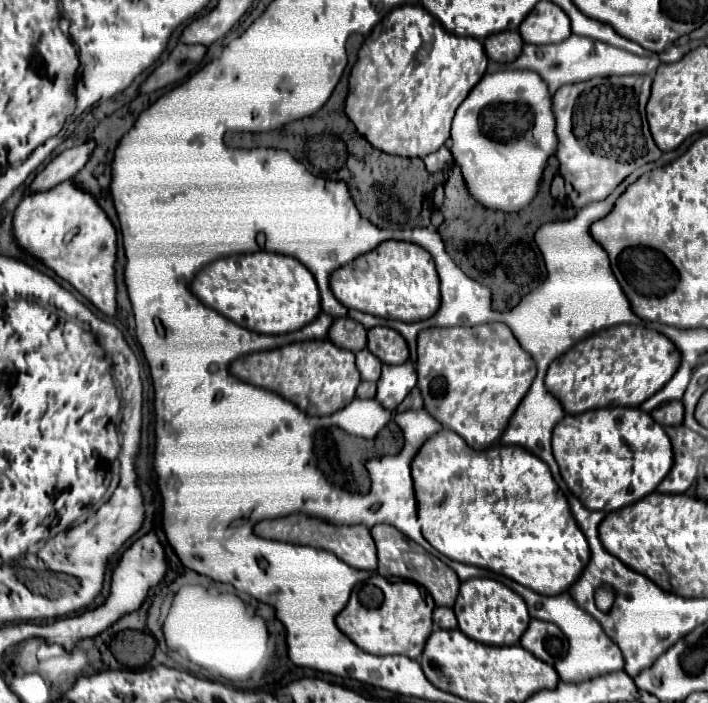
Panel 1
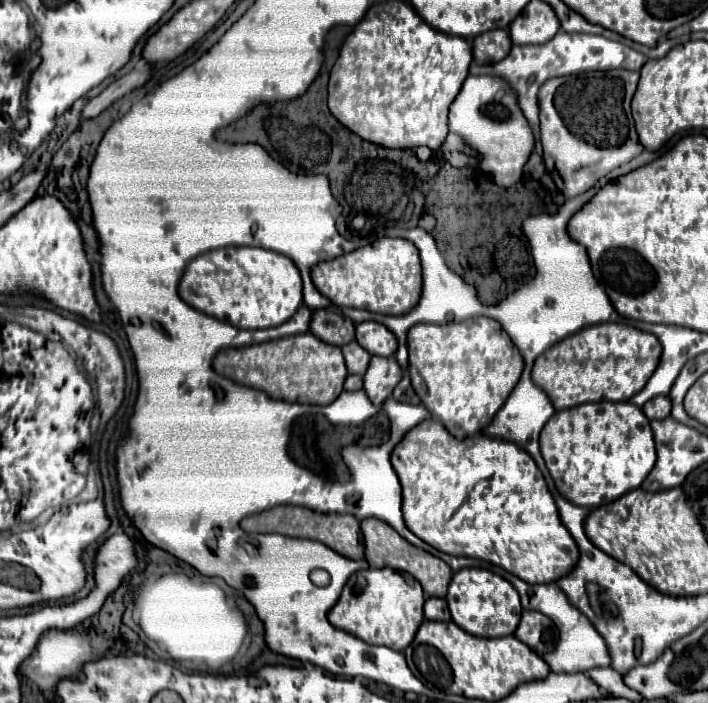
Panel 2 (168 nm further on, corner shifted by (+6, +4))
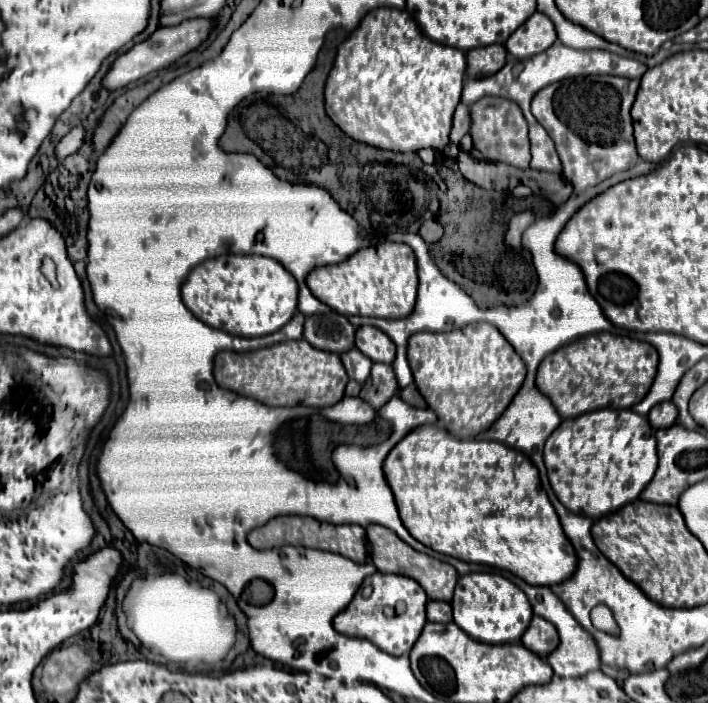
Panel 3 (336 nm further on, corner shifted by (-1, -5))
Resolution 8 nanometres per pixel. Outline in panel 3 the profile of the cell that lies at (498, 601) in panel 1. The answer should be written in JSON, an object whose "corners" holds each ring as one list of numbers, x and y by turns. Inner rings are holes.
{"corners":[[468,573,458,579,454,597,452,597,454,621,464,629,472,639,484,643,504,643,520,641,524,629,530,625,532,607,522,589,512,581,496,573]]}

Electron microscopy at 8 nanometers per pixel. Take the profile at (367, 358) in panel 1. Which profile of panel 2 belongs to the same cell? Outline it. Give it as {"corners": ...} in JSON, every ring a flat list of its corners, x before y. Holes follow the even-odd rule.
{"corners":[[357,342,345,344,343,346,343,356,345,356,345,362,347,362,349,374,361,374,363,376,367,372,371,354,367,350,363,350]]}

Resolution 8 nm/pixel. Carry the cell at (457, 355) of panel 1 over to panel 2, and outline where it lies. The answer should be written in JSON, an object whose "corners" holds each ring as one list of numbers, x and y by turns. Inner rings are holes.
{"corners":[[479,316,445,326,417,324,409,330,409,376,423,406,457,440,479,434,505,404,523,372,517,346,497,320]]}

